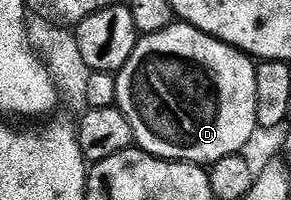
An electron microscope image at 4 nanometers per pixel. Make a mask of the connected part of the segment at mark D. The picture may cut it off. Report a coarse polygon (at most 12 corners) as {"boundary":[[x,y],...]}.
{"boundary":[[175,22],[116,73],[136,147],[211,166],[257,127],[257,64]]}

